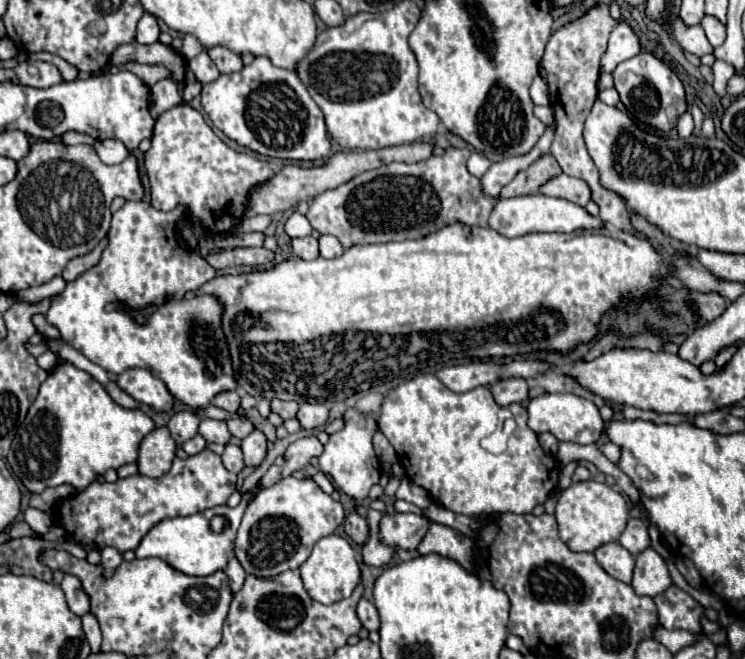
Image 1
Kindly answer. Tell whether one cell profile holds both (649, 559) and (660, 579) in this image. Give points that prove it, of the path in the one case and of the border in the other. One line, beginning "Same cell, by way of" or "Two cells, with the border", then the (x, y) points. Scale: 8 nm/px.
Same cell, by way of (658, 568)

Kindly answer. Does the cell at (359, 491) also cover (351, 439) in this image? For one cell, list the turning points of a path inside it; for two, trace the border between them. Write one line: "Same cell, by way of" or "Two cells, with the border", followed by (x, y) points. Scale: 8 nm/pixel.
Same cell, by way of (347, 452)

